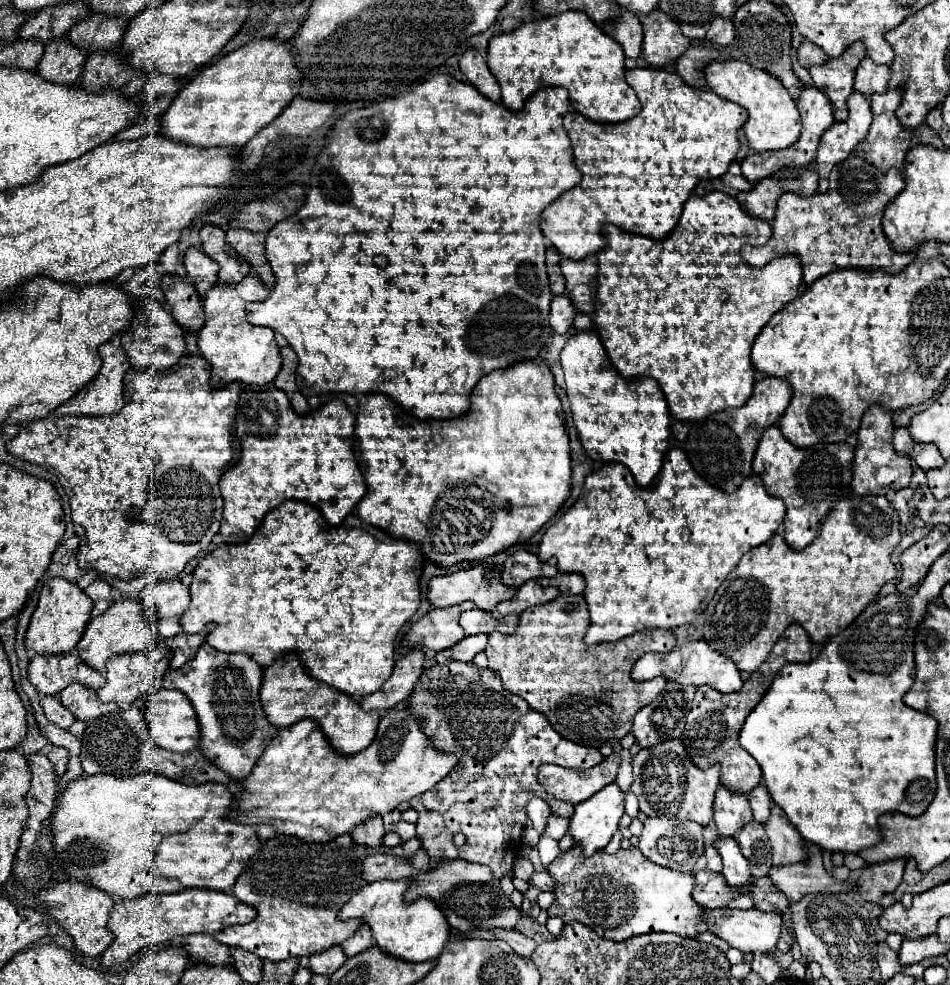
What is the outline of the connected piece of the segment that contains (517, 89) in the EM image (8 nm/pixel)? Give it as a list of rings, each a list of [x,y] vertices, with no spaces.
[[[581,11],[529,21],[511,33],[489,41],[489,71],[501,85],[503,105],[519,111],[525,99],[543,87],[565,87],[569,101],[583,117],[595,123],[621,123],[641,111],[635,91],[625,81],[625,53]]]

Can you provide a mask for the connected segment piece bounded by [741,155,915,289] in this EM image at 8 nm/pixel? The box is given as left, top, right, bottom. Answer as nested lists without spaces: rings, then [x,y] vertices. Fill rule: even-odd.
[[[851,155],[831,171],[829,191],[813,197],[801,197],[797,193],[783,193],[777,203],[777,215],[771,221],[773,235],[763,247],[743,247],[743,263],[753,267],[765,267],[771,259],[781,255],[795,255],[803,267],[803,287],[807,289],[819,277],[837,269],[881,269],[885,273],[899,273],[907,267],[915,253],[895,253],[881,229],[881,217],[885,207],[903,191],[905,181],[899,171],[891,169],[883,175],[871,163],[863,163],[859,155]]]

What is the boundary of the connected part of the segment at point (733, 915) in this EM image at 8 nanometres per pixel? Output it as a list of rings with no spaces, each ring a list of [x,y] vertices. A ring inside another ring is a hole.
[[[707,909],[703,913],[703,919],[709,925],[709,931],[729,943],[729,947],[735,947],[743,953],[753,953],[753,951],[763,951],[763,953],[773,953],[777,947],[777,939],[781,935],[781,915],[777,913],[763,913],[759,909]]]

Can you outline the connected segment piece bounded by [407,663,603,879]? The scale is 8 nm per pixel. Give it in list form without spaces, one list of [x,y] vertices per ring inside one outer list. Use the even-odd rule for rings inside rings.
[[[435,663],[431,667],[425,665],[419,681],[415,683],[407,699],[407,709],[411,717],[419,723],[419,729],[427,735],[427,739],[431,739],[435,749],[453,753],[457,757],[457,767],[443,781],[439,781],[425,795],[417,795],[409,801],[411,809],[419,813],[419,819],[415,823],[417,839],[431,857],[431,869],[435,869],[441,861],[465,859],[487,865],[495,879],[513,877],[513,861],[521,849],[519,833],[527,821],[525,805],[533,797],[543,799],[543,795],[547,795],[543,787],[535,783],[537,767],[541,767],[543,763],[555,763],[571,769],[591,769],[603,761],[599,749],[563,739],[559,733],[553,731],[543,715],[531,711],[523,699],[511,695],[509,691],[503,691],[503,685],[499,683],[499,675],[495,675],[495,671],[479,669],[473,663]],[[457,833],[465,835],[465,845],[461,847],[453,843],[453,837]]]

